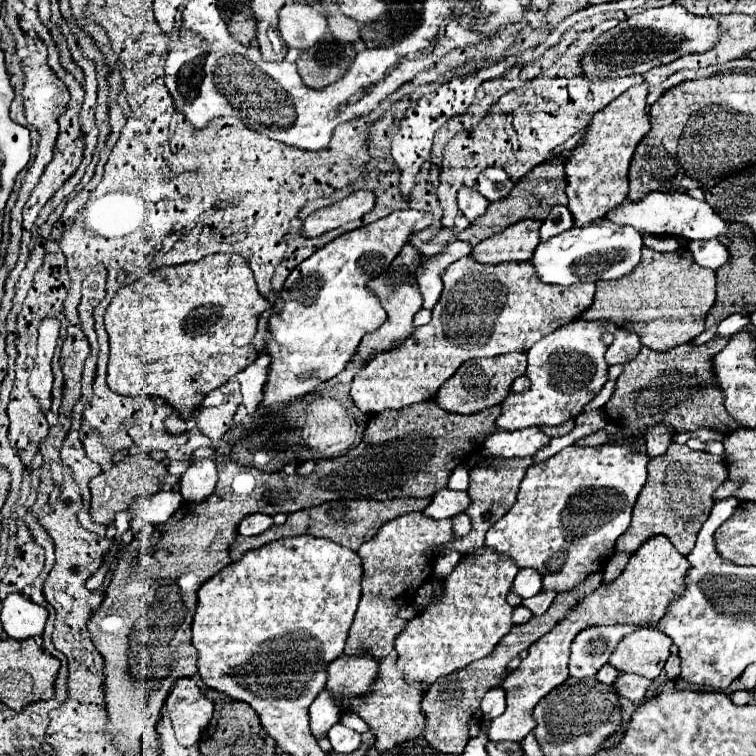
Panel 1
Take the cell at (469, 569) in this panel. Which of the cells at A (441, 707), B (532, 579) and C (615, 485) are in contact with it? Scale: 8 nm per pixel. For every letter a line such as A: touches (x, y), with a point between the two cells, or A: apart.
A: touches (471, 662)
B: touches (513, 579)
C: touches (503, 556)

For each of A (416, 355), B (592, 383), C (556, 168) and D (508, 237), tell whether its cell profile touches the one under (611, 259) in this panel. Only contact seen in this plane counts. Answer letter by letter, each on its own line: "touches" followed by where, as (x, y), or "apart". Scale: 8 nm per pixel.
A: touches (556, 283)
B: apart
C: apart
D: touches (533, 250)

